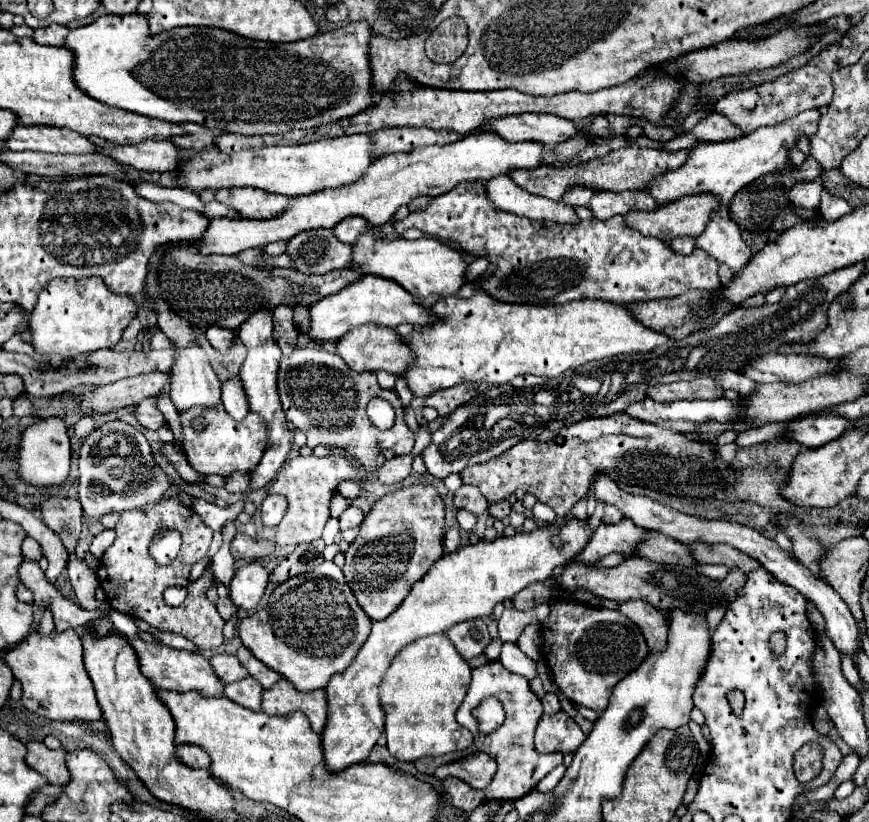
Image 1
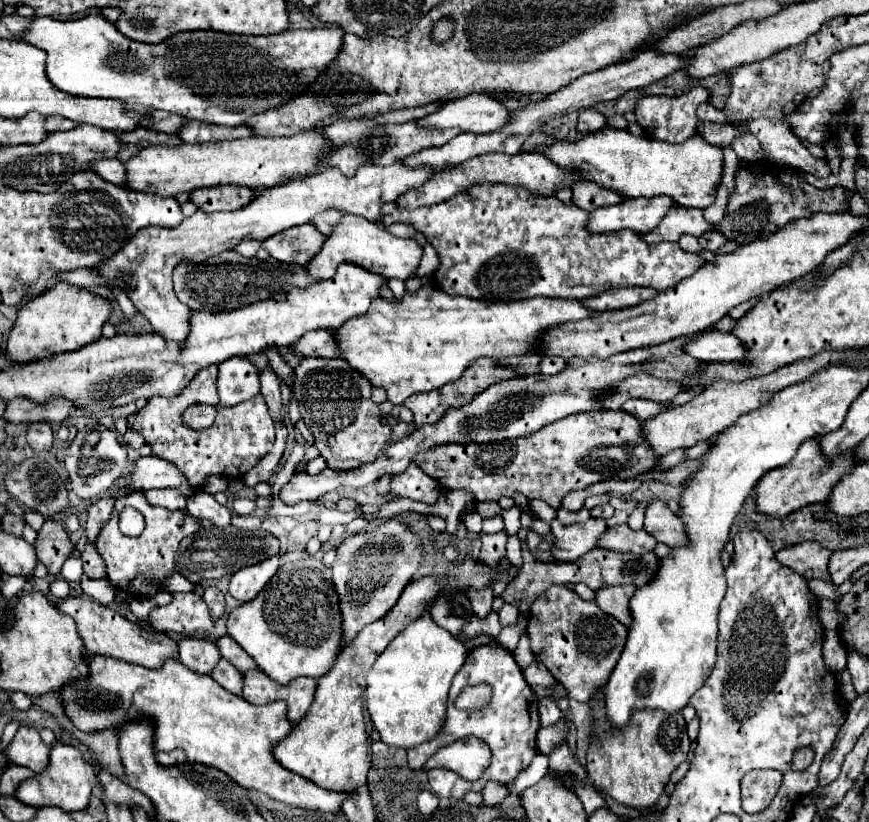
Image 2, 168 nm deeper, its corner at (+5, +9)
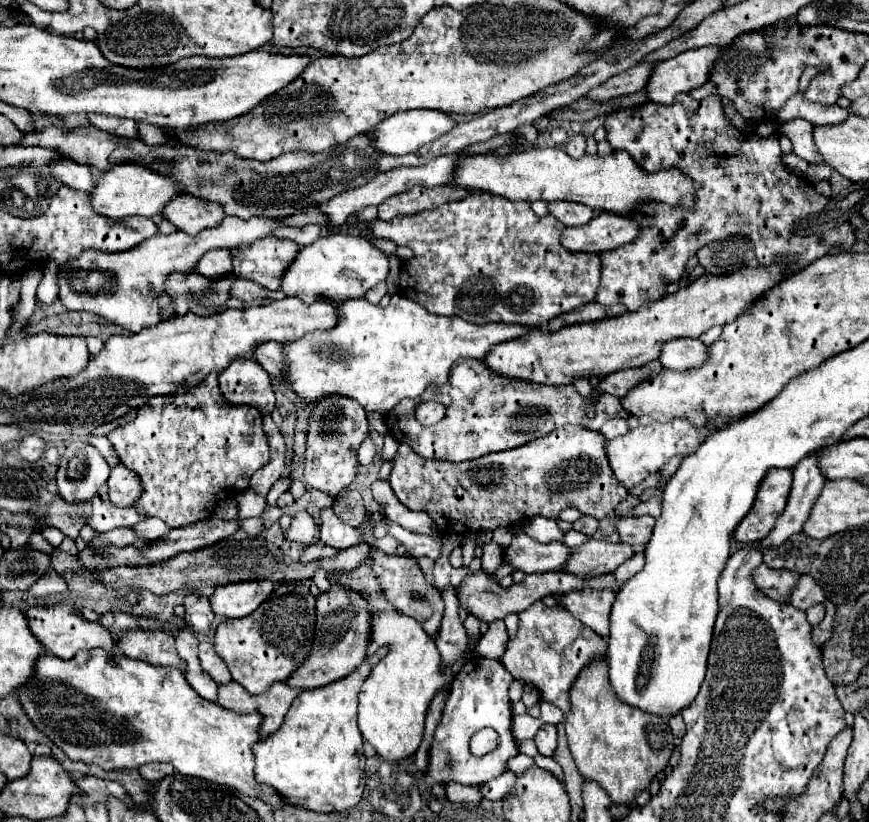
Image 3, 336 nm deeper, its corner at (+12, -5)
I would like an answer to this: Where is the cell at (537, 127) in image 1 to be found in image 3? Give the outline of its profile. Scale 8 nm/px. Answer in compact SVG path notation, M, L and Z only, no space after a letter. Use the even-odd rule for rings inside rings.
M414 109L414 111L404 111L404 113L396 113L396 115L386 117L376 127L372 127L366 135L368 135L372 147L378 153L406 155L410 151L416 151L424 143L430 143L430 141L438 139L440 135L448 133L454 125L456 125L456 121L450 119L448 115L444 115L442 111L420 111L420 109Z

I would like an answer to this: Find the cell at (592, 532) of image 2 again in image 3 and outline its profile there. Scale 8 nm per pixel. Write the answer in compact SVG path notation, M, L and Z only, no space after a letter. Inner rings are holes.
M514 533L512 543L504 547L502 559L514 569L526 575L560 571L568 561L570 547L564 543L538 543L526 533Z

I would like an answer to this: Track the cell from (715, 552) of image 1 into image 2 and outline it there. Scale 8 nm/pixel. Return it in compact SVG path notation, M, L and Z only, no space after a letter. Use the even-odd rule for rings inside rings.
M651 501L645 511L645 529L669 547L687 547L689 537L683 521L663 501Z

